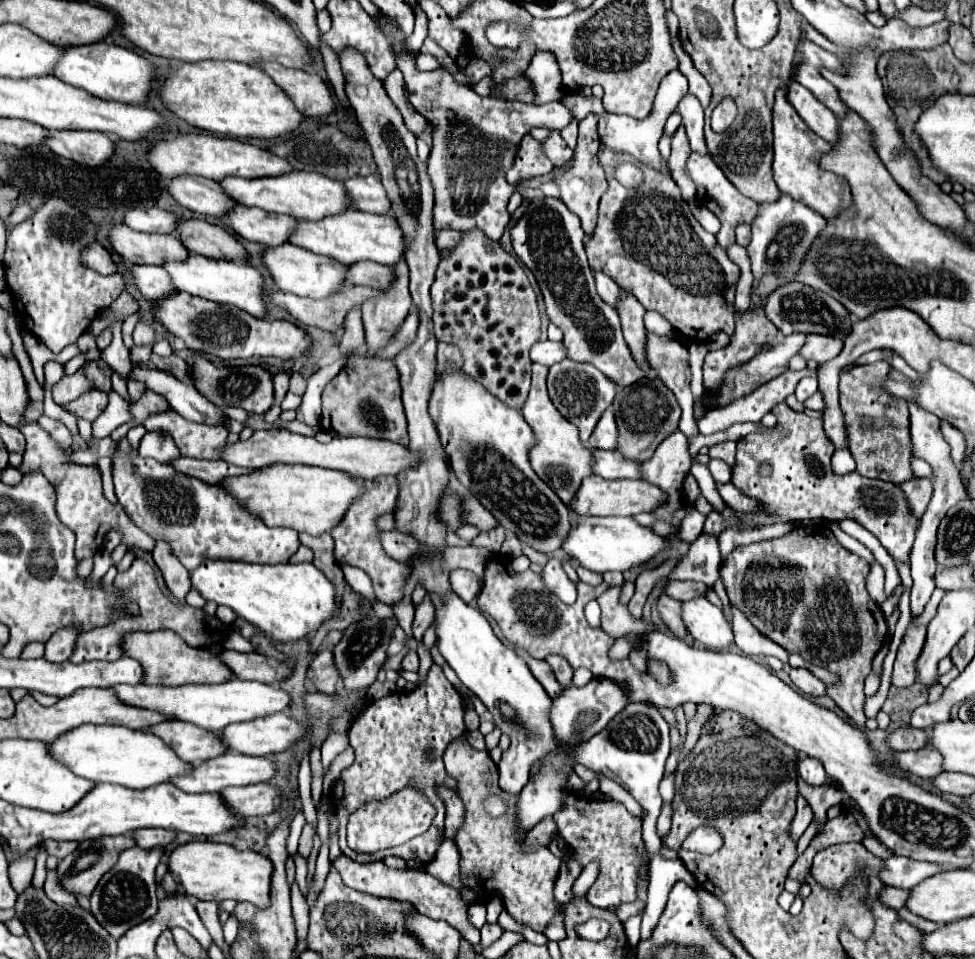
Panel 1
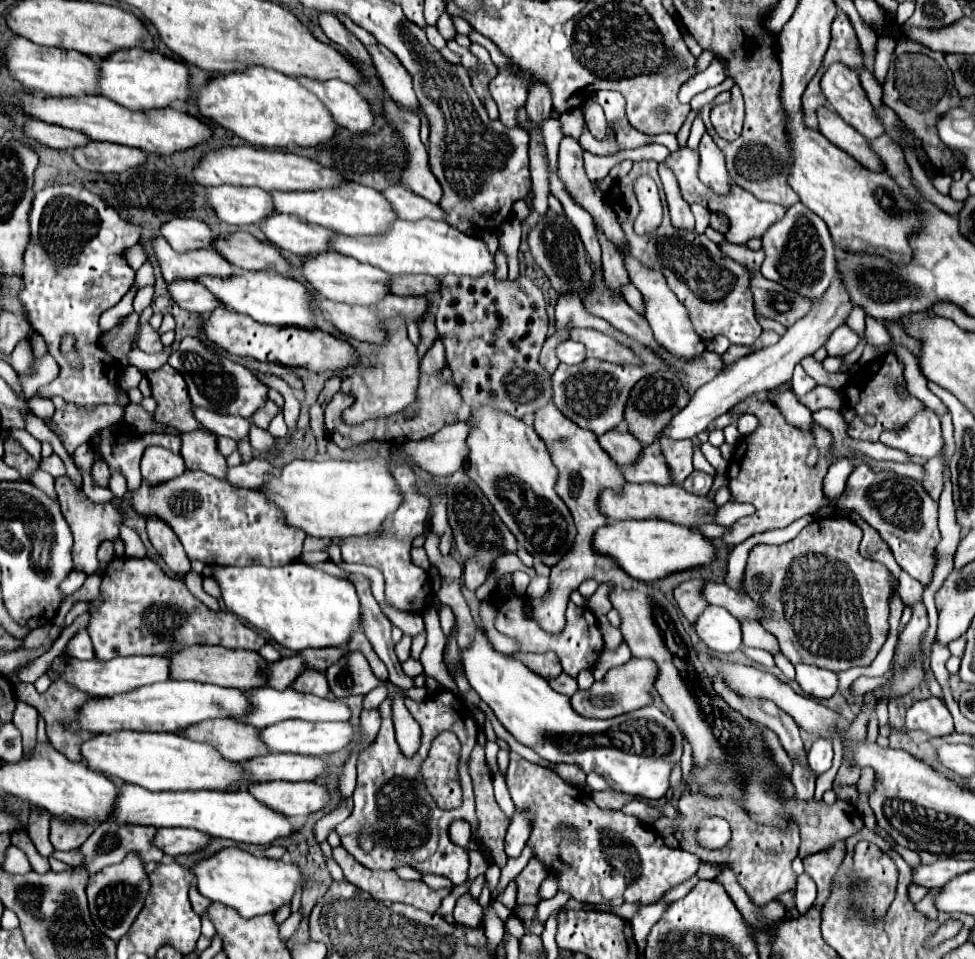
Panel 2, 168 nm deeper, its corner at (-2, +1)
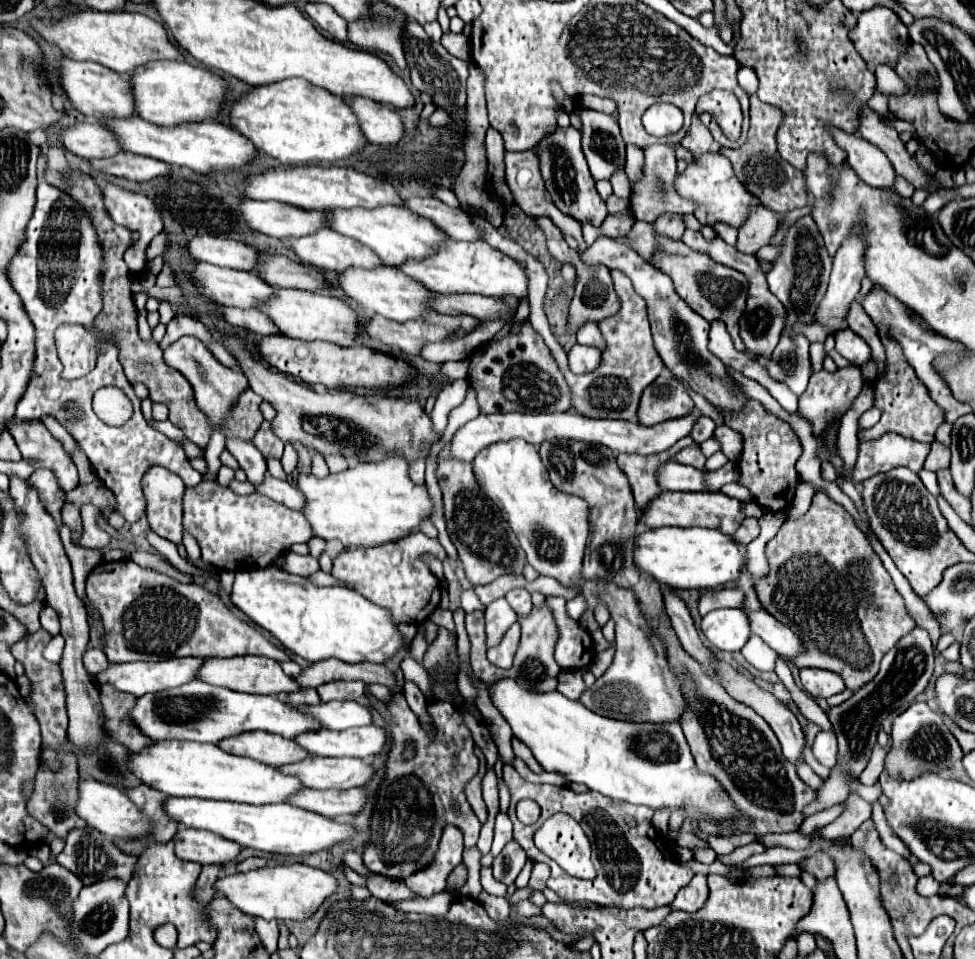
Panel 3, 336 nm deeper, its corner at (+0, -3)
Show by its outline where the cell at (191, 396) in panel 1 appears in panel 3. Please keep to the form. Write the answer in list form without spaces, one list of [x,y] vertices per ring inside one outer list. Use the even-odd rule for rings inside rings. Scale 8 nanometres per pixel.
[[[228,439],[226,441],[226,449],[236,457],[236,461],[240,463],[240,467],[248,475],[248,481],[254,483],[254,485],[258,485],[258,481],[262,481],[262,477],[266,475],[266,459],[256,449],[256,445],[252,441]]]

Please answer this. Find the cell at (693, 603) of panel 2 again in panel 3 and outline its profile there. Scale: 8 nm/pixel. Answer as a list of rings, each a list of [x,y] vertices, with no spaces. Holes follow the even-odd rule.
[[[710,589],[698,599],[698,613],[706,613],[722,607],[740,607],[744,603],[744,593],[740,589]]]

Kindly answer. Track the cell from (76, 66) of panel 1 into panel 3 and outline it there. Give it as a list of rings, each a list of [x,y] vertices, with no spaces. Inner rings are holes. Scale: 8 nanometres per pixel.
[[[150,61],[128,75],[134,95],[134,111],[154,125],[178,125],[184,121],[216,119],[224,101],[226,83],[204,67],[192,67],[184,61]]]

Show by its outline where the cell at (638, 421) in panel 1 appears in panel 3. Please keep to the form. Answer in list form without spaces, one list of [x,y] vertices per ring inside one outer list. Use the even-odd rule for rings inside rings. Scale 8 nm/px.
[[[664,369],[662,375],[644,389],[636,417],[640,425],[656,425],[682,417],[692,409],[694,403],[682,383],[668,369]]]

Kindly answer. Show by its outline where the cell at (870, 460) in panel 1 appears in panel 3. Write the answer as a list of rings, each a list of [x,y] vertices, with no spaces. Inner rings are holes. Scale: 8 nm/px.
[[[880,329],[880,337],[886,349],[886,369],[872,385],[874,389],[872,403],[882,411],[882,419],[872,429],[858,431],[858,439],[870,441],[870,439],[878,439],[884,433],[895,432],[904,437],[912,437],[916,441],[931,443],[935,439],[936,429],[944,423],[942,409],[938,409],[938,405],[930,401],[930,395],[926,393],[926,387],[922,385],[922,381],[918,381],[916,373],[910,369],[910,365],[906,365],[906,357],[902,357],[902,349],[898,349],[898,345],[894,345],[884,335],[884,329]]]

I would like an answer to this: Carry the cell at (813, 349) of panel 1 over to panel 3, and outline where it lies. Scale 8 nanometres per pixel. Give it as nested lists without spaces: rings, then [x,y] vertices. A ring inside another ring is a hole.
[[[842,329],[836,333],[836,351],[854,365],[862,365],[870,359],[870,347],[852,329]]]

